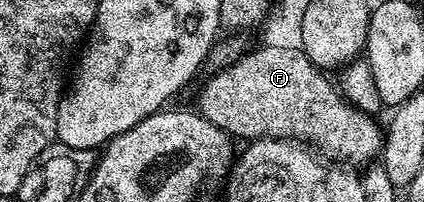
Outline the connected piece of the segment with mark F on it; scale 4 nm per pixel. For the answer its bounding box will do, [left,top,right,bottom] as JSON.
[196,44,384,165]

